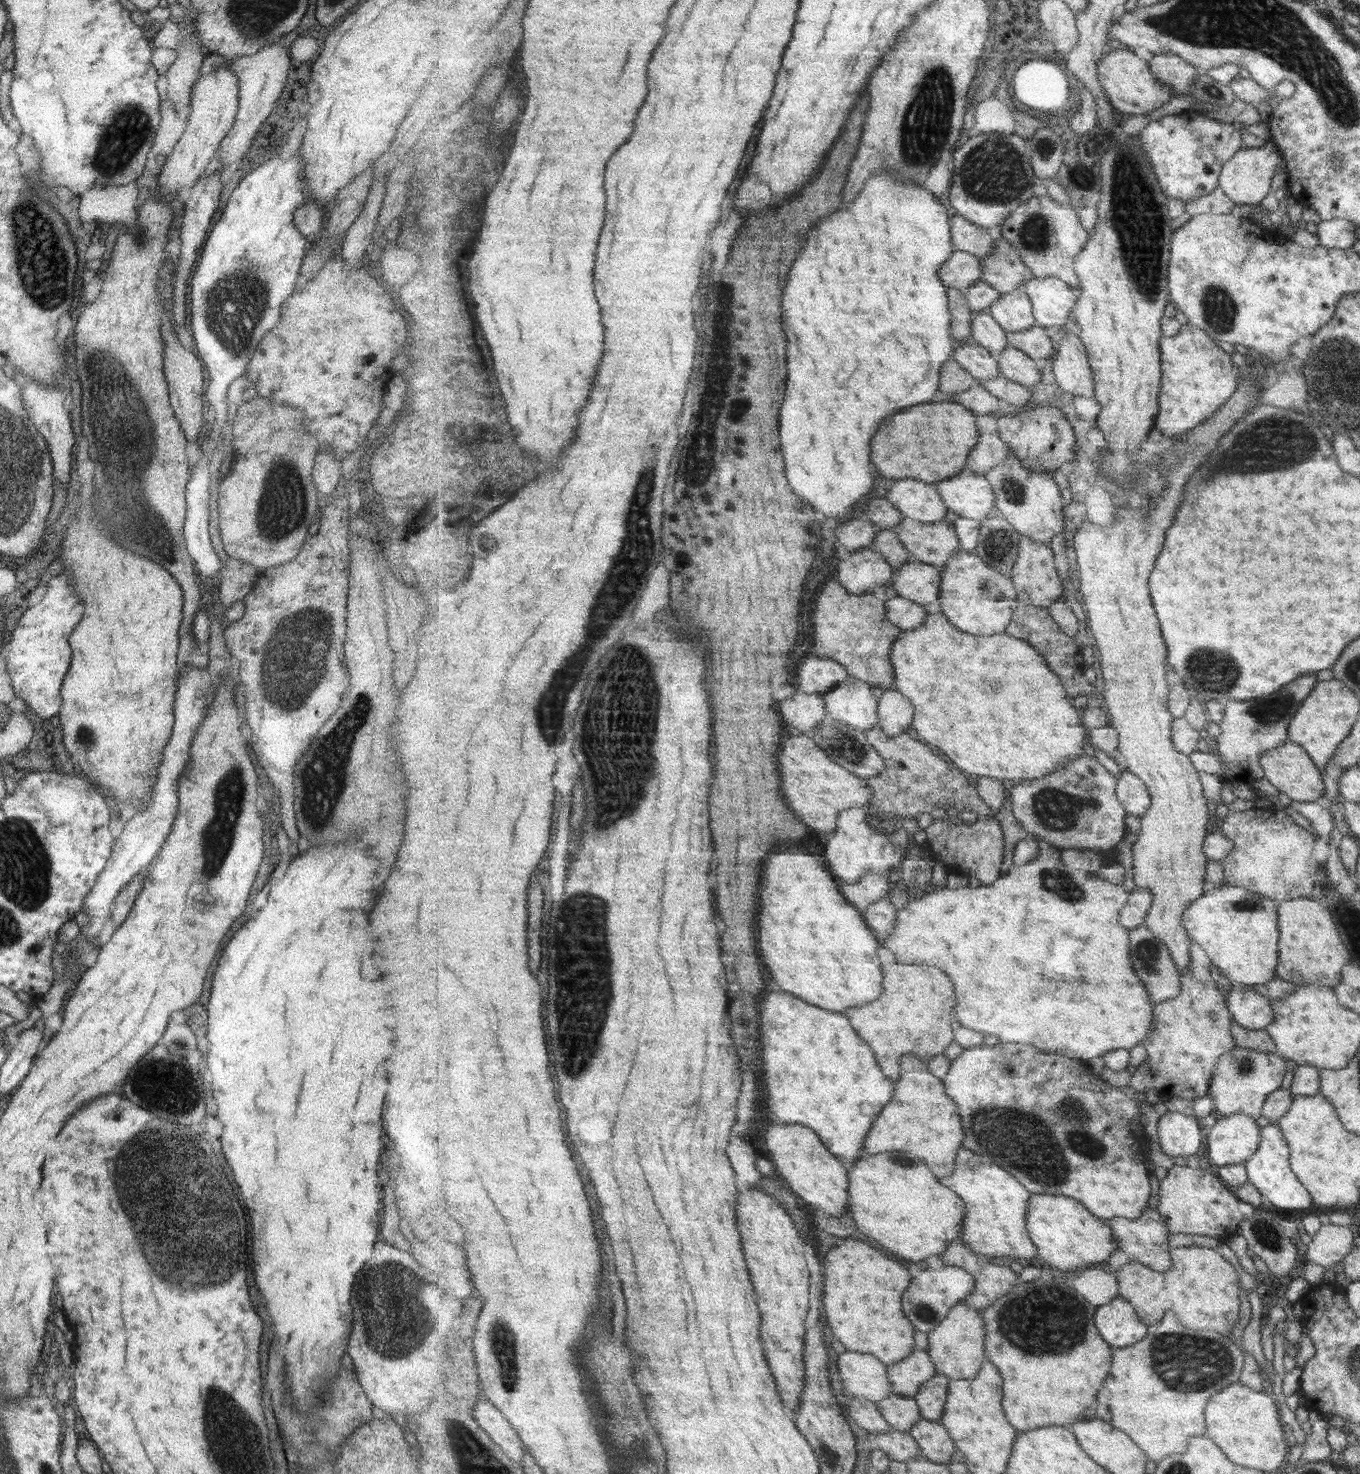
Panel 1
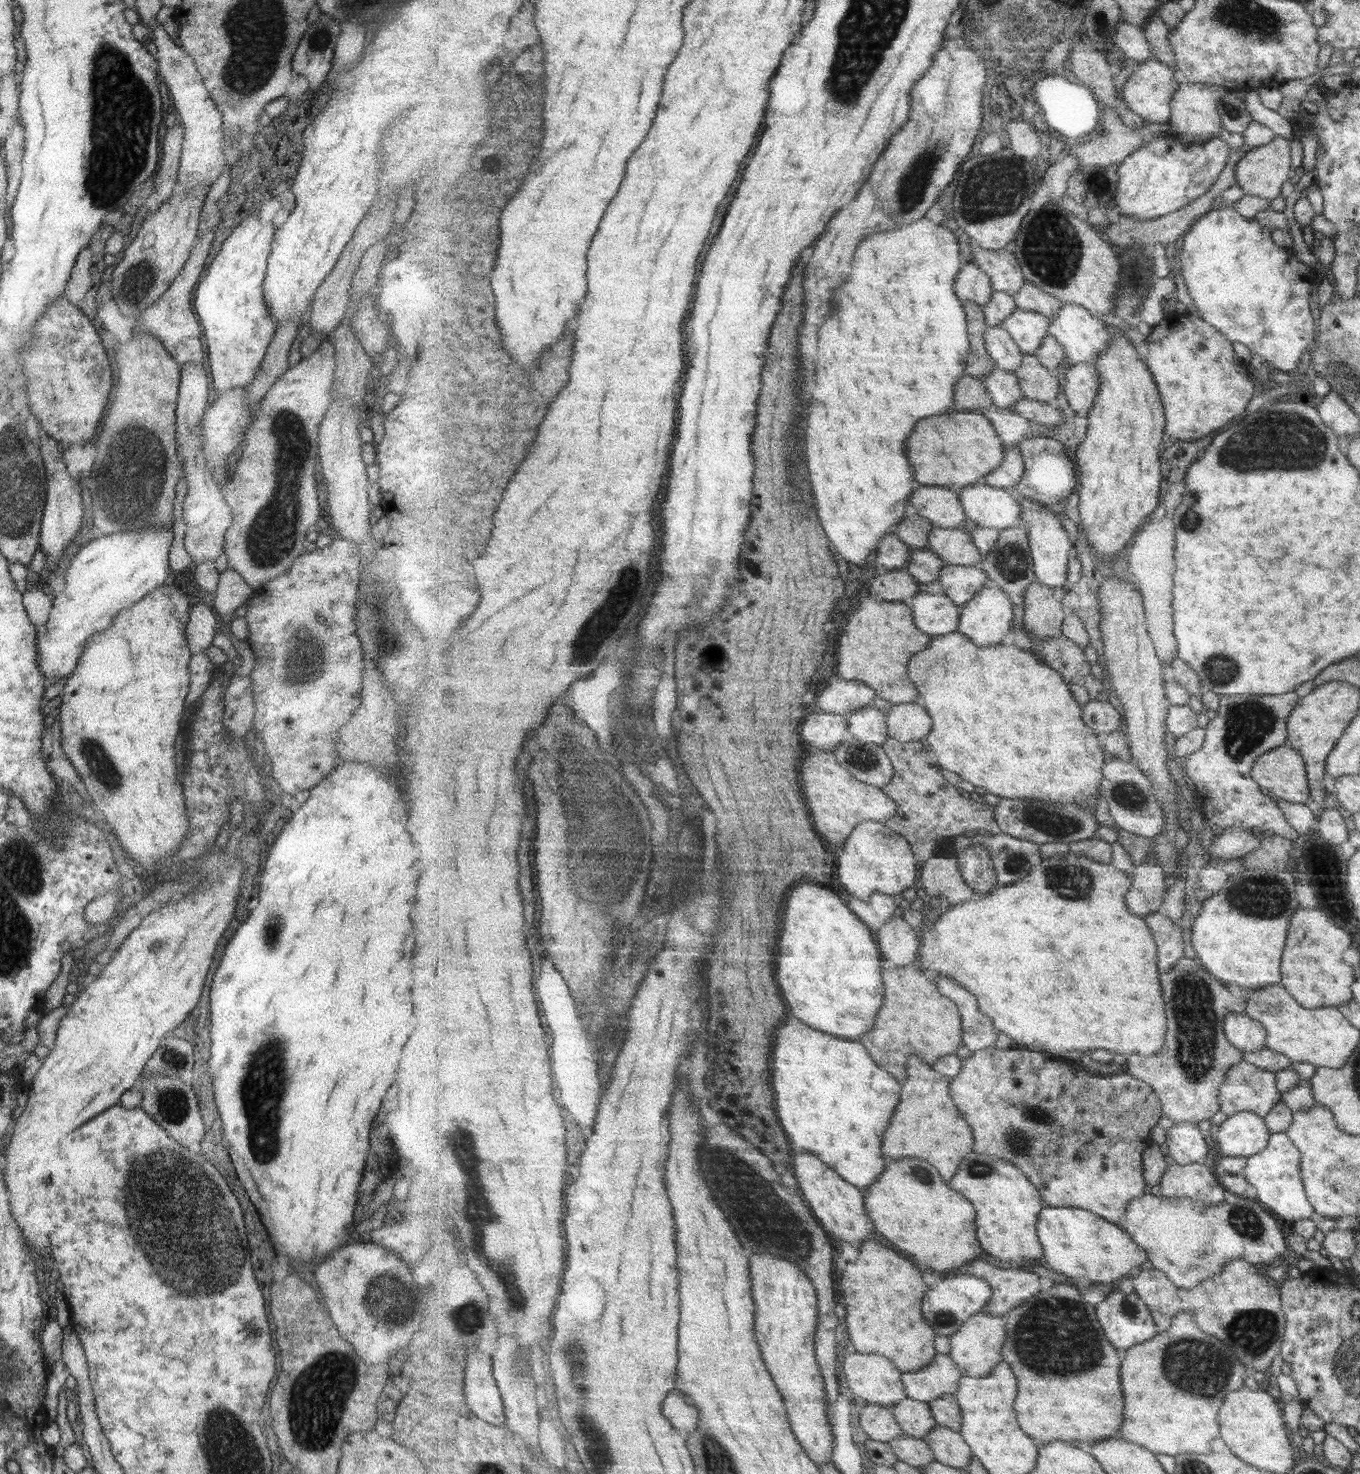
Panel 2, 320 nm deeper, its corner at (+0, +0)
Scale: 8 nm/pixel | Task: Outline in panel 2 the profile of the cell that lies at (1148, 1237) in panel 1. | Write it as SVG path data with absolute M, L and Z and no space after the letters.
M1149 1194L1148 1197L1134 1199L1128 1206L1126 1225L1123 1227L1150 1256L1155 1269L1165 1271L1168 1277L1181 1288L1195 1288L1204 1280L1219 1274L1233 1258L1241 1258L1249 1264L1269 1264L1285 1250L1283 1236L1277 1222L1259 1206L1243 1197L1232 1197L1219 1204L1208 1205L1191 1197L1166 1197Z

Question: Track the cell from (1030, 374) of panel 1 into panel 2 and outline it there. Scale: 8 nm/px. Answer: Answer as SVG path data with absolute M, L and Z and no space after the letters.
M1024 355L1015 374L1020 378L1024 396L1041 402L1054 403L1059 392L1059 378L1036 355Z

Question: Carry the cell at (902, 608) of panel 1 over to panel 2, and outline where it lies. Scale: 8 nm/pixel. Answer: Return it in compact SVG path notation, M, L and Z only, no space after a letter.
M919 592L910 606L917 628L925 634L947 635L959 630L961 608L947 595Z

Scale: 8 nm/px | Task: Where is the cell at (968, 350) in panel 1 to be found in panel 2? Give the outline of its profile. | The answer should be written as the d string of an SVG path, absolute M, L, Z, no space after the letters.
M996 368L989 376L986 376L984 383L990 392L994 406L999 409L1014 410L1015 404L1025 397L1020 378L1007 370Z

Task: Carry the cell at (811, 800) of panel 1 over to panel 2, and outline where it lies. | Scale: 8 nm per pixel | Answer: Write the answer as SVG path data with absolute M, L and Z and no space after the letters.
M811 748L809 752L815 752L815 754L807 756L807 760L801 766L803 778L805 778L801 784L809 798L808 807L814 827L835 851L840 850L860 822L874 820L886 823L896 816L898 804L882 788L855 778L851 772L839 764L835 753Z

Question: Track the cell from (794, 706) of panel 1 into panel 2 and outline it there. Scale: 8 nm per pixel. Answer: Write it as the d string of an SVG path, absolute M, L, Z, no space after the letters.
M810 712L802 726L803 738L811 749L834 752L849 733L848 717L841 714Z

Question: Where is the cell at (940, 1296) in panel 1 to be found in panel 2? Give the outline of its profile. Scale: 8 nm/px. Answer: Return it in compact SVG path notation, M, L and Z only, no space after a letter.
M966 1274L947 1277L939 1286L929 1290L929 1298L925 1298L925 1318L929 1318L929 1324L938 1335L950 1338L970 1316L983 1311L993 1295L992 1286L985 1279Z

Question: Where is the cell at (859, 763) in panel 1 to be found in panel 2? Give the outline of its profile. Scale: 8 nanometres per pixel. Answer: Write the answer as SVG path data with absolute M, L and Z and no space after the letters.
M848 735L833 753L839 764L861 782L883 789L894 779L896 770L884 746L871 745Z

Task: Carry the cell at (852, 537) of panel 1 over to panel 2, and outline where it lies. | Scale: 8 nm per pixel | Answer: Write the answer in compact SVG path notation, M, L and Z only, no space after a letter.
M891 532L883 537L877 550L877 565L879 569L903 570L910 561L912 547L905 544L897 533Z

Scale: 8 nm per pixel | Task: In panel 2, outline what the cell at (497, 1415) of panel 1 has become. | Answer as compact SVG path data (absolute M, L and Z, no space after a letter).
M472 1349L467 1356L466 1372L465 1390L471 1410L495 1426L507 1426L504 1400L498 1382L493 1378L491 1355Z

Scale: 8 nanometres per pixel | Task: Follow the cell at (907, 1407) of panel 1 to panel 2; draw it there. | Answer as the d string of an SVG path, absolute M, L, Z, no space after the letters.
M909 1396L898 1402L892 1410L905 1435L911 1437L923 1439L938 1424L932 1413L932 1406L928 1402Z

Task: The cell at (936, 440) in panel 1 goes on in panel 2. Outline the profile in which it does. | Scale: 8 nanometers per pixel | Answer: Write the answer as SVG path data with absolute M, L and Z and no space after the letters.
M957 410L957 414L925 418L925 422L921 422L921 426L913 432L913 438L909 438L909 460L917 466L919 484L943 486L951 490L984 484L988 474L1004 464L1006 449L991 420L975 411Z

